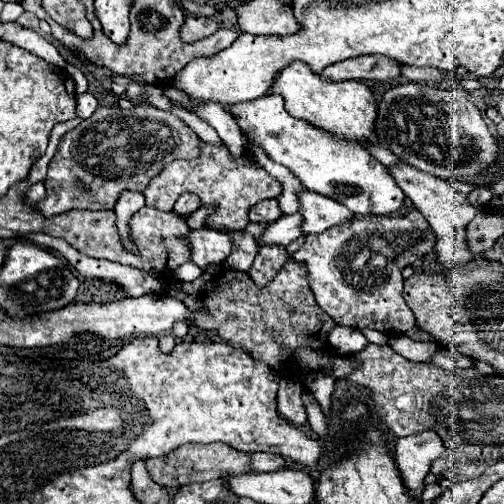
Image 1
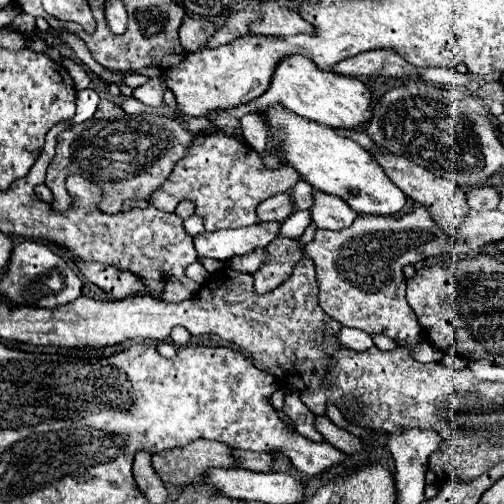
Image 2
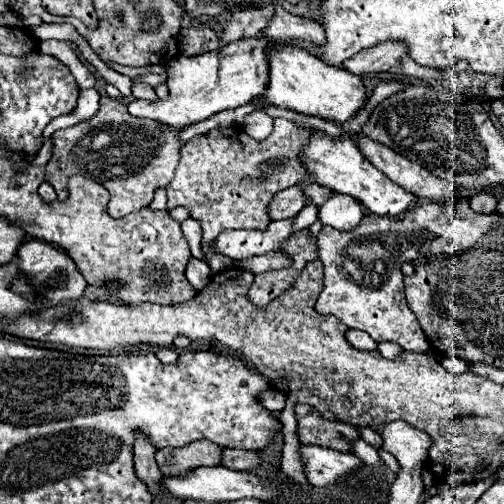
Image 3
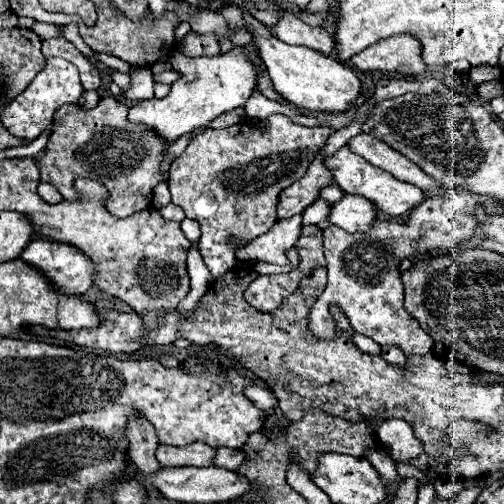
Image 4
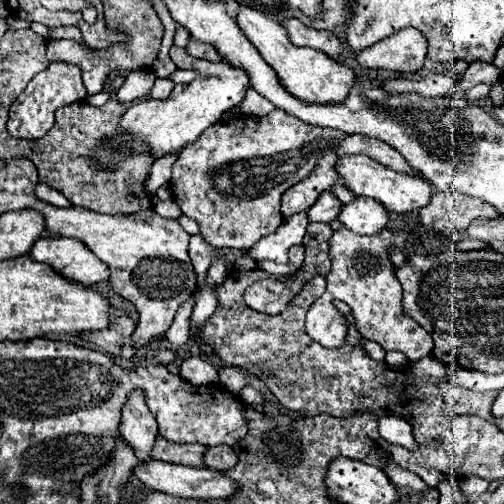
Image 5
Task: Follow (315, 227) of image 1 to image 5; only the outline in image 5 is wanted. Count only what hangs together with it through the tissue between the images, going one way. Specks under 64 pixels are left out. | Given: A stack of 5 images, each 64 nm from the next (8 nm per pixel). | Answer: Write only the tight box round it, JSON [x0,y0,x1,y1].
[336,196,388,234]

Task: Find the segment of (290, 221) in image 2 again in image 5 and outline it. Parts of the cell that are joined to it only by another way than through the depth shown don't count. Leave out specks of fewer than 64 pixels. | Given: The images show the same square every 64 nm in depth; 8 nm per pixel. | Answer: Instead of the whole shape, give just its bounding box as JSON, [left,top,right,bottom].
[308,190,340,222]

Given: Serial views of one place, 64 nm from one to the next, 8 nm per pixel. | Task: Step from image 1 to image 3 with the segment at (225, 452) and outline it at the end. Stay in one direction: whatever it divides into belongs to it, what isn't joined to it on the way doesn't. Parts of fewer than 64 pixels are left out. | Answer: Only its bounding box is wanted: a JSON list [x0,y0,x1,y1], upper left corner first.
[156,440,222,476]

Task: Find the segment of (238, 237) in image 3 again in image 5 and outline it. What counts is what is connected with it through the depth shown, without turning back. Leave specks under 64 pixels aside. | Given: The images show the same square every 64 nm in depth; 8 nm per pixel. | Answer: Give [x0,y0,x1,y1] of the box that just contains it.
[246,212,308,264]

